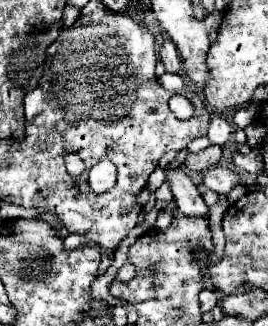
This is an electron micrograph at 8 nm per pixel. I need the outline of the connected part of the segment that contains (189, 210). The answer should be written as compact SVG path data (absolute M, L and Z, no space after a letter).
M166 168L166 178L174 196L176 208L184 216L202 216L208 218L208 206L204 204L198 188L190 180L190 176L184 172L184 168Z

